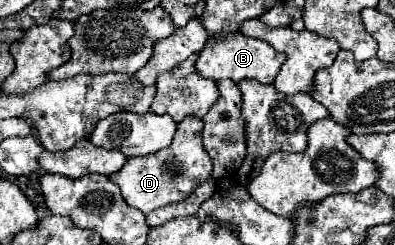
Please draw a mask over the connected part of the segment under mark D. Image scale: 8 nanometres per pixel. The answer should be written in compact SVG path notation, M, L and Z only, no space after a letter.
M188 115L184 121L178 123L178 129L170 147L154 155L130 157L118 173L110 175L112 183L120 187L122 197L130 207L140 209L142 213L150 213L158 207L180 203L198 187L198 183L210 179L212 163L202 145L202 125L204 123L200 117Z

